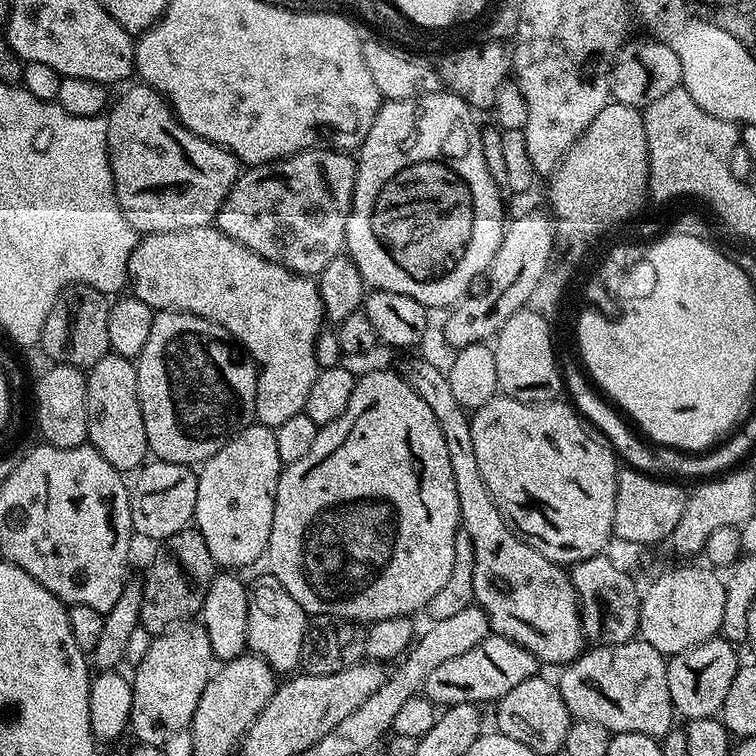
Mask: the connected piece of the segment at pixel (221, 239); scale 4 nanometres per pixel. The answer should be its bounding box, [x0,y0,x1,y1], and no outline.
[128,226,326,430]

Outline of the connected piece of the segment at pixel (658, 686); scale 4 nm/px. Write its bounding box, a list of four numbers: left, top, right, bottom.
[558,638,674,738]

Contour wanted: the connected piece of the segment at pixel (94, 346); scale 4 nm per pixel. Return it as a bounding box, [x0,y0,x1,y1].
[39,284,110,370]

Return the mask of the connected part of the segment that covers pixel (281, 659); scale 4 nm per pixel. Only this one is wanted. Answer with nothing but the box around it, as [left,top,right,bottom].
[248,574,310,674]

